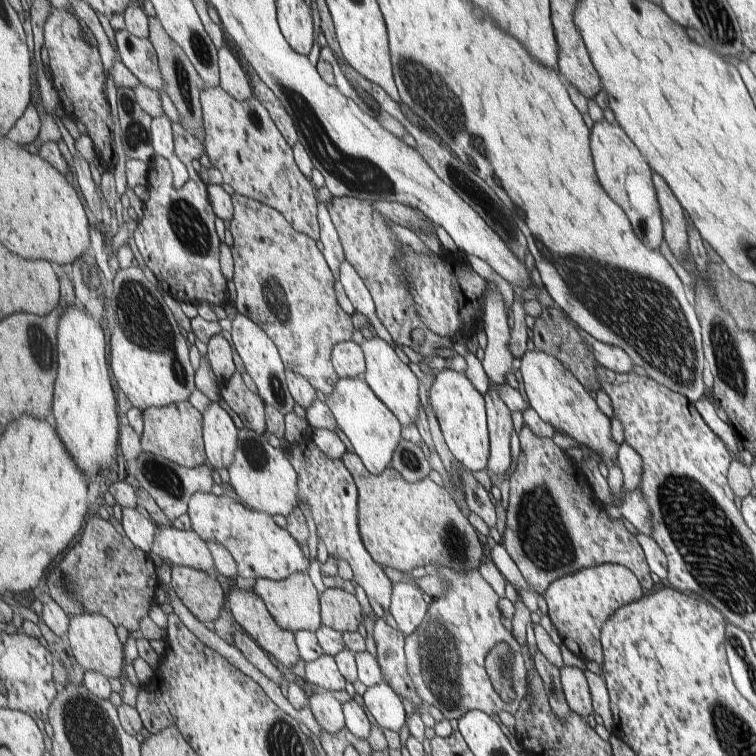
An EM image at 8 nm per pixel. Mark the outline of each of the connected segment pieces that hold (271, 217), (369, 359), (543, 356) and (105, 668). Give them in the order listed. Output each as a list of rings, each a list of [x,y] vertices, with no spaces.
[[[237,193],[232,194],[232,200],[234,218],[230,222],[230,230],[234,238],[232,254],[237,293],[235,306],[238,313],[251,318],[271,336],[286,369],[305,376],[319,392],[331,396],[340,380],[333,366],[333,348],[339,342],[353,340],[356,326],[352,316],[339,306],[335,292],[337,280],[325,260],[324,252],[319,250],[316,240],[311,236],[297,232],[279,210]]]
[[[380,335],[372,336],[370,339],[363,338],[363,342],[359,344],[365,354],[365,360],[367,363],[367,373],[363,378],[369,384],[369,387],[379,396],[379,399],[400,419],[402,426],[417,426],[417,420],[419,420],[419,414],[421,414],[421,408],[423,407],[421,400],[420,382],[417,379],[415,372],[413,372],[410,364],[405,364],[399,356],[397,356],[397,350]]]
[[[527,350],[520,361],[525,394],[530,407],[543,416],[545,422],[549,422],[556,431],[565,433],[596,452],[604,464],[619,467],[618,455],[621,445],[613,440],[612,418],[603,414],[597,400],[583,387],[577,376],[565,368],[563,362],[555,356],[551,357],[551,354],[541,350]]]
[[[77,614],[71,616],[71,626],[69,626],[69,644],[77,661],[85,670],[99,672],[106,678],[121,679],[125,673],[125,648],[123,642],[119,640],[116,625],[111,619],[105,618],[101,614]]]

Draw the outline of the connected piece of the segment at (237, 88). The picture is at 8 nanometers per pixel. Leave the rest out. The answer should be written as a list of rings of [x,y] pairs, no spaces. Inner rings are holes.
[[[228,45],[219,48],[220,58],[220,87],[228,94],[231,94],[235,100],[249,100],[254,96],[254,90],[251,90],[249,78],[247,78],[244,66],[235,58],[235,54]]]

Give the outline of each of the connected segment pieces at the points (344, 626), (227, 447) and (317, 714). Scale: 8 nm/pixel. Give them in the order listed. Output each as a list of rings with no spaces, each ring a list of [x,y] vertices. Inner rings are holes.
[[[341,588],[325,589],[320,596],[320,606],[324,626],[347,633],[357,632],[363,624],[363,612],[357,596]]]
[[[211,402],[203,412],[203,436],[208,463],[214,469],[229,468],[239,450],[239,430],[218,402]]]
[[[328,689],[310,692],[312,714],[322,730],[330,734],[339,734],[346,726],[343,704]]]

